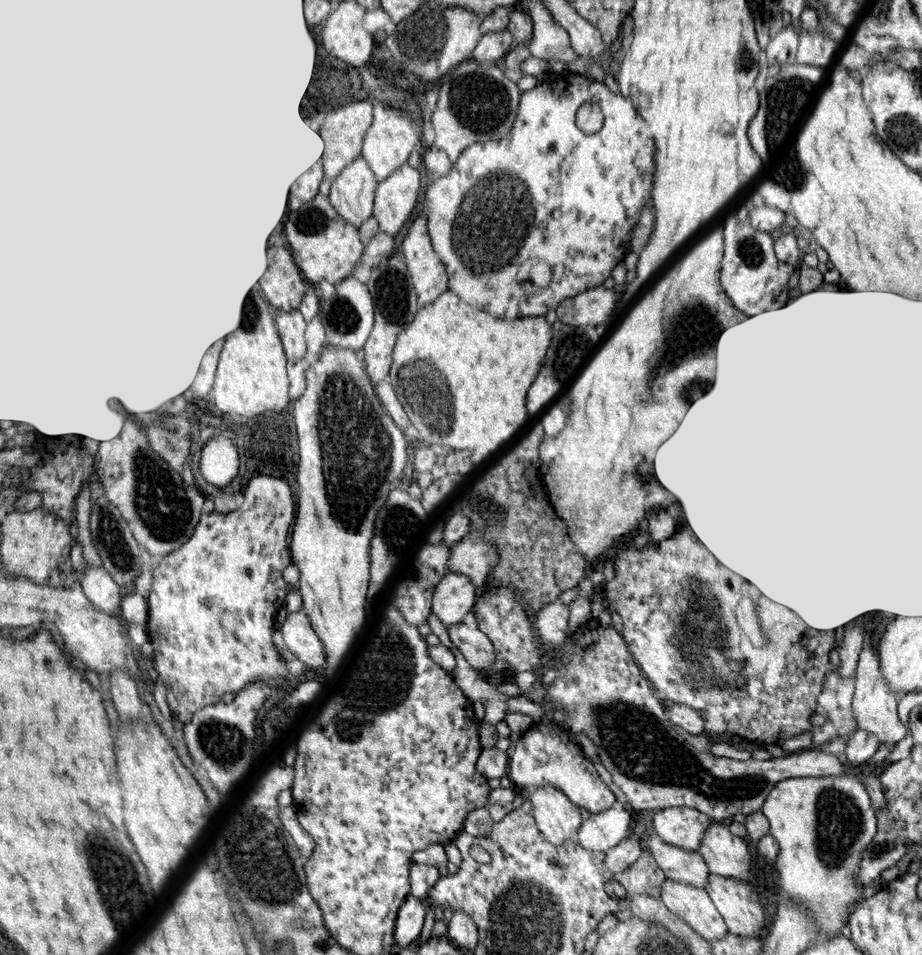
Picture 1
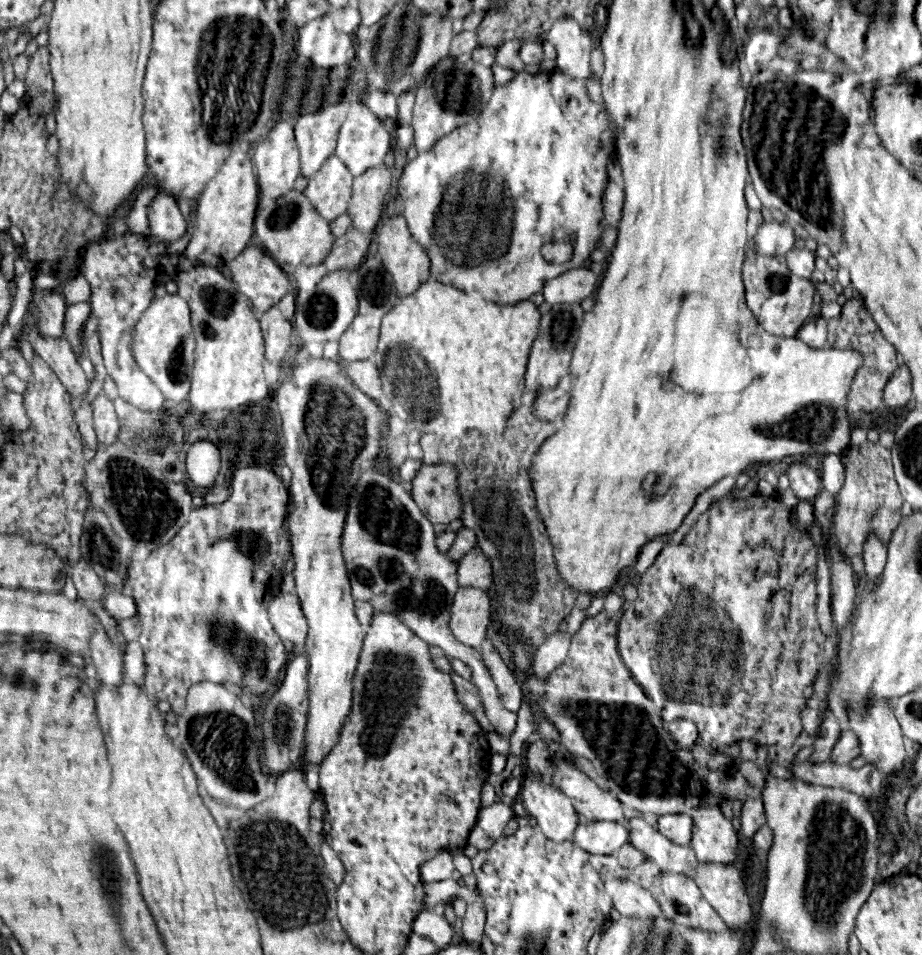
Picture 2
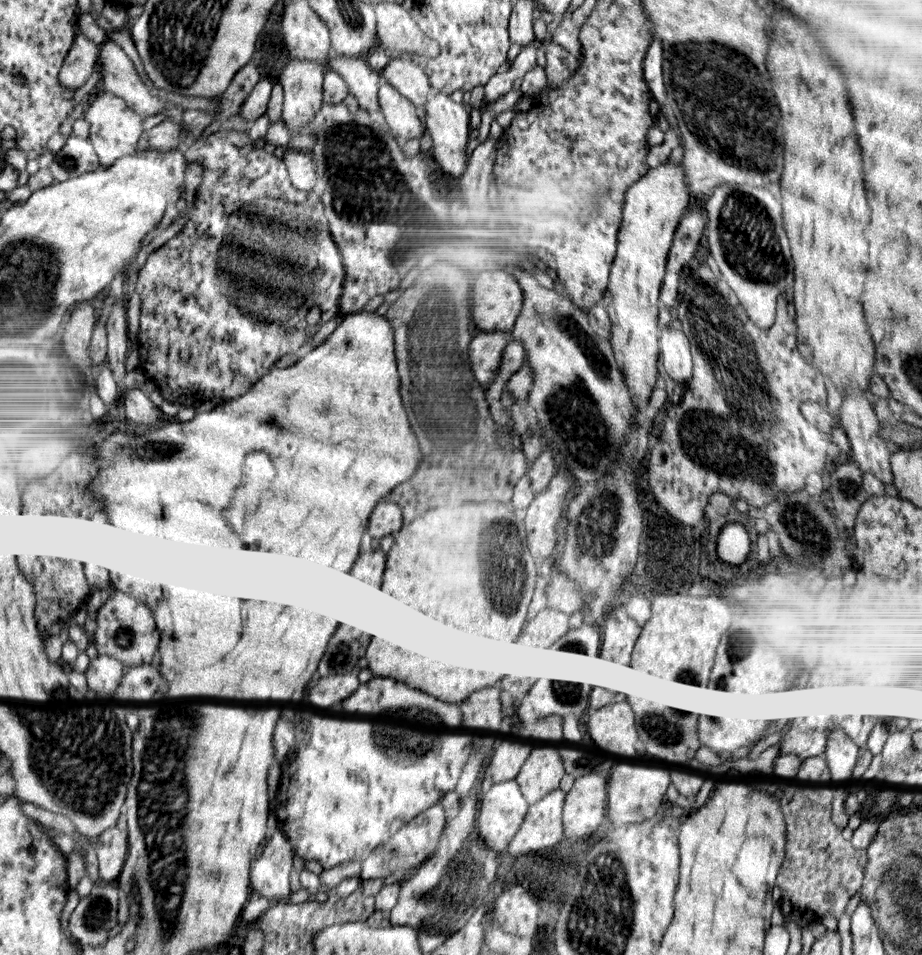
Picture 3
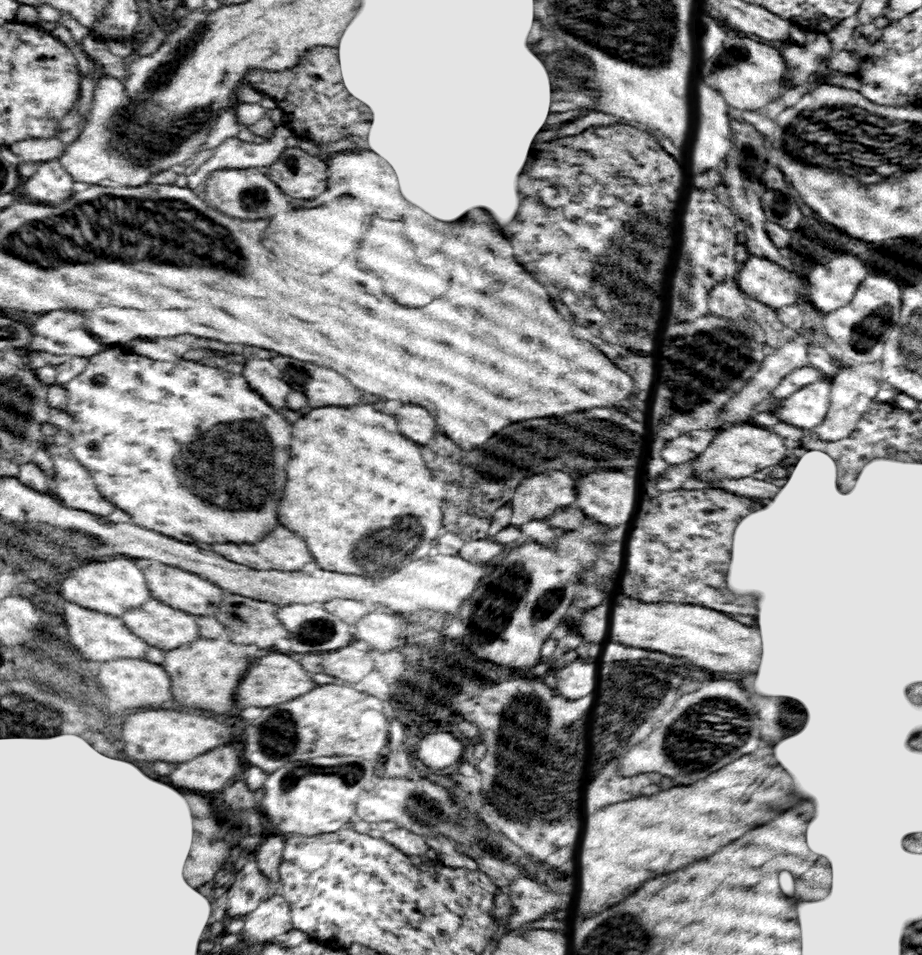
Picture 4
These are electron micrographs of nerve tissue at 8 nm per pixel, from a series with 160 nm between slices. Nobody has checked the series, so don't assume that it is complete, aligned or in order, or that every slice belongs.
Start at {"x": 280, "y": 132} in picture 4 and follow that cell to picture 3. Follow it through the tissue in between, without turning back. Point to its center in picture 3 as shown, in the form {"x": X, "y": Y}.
{"x": 103, "y": 673}

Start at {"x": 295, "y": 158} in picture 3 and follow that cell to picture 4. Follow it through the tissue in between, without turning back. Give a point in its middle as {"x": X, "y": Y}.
{"x": 727, "y": 300}

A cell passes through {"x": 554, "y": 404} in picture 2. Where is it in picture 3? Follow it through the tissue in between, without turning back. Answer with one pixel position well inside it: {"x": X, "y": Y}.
{"x": 385, "y": 518}

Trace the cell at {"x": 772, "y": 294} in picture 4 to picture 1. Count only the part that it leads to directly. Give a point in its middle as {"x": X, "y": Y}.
{"x": 727, "y": 857}

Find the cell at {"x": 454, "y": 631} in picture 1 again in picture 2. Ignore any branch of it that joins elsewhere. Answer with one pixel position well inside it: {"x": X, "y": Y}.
{"x": 507, "y": 683}

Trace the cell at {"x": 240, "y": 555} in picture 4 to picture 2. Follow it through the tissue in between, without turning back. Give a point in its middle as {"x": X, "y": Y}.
{"x": 408, "y": 261}

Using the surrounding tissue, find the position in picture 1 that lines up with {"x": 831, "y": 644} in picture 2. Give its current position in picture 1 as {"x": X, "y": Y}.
{"x": 833, "y": 655}

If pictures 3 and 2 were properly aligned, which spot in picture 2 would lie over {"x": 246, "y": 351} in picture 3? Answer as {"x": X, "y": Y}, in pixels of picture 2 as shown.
{"x": 690, "y": 554}

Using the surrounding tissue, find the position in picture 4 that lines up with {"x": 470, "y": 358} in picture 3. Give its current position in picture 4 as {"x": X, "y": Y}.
{"x": 555, "y": 463}

